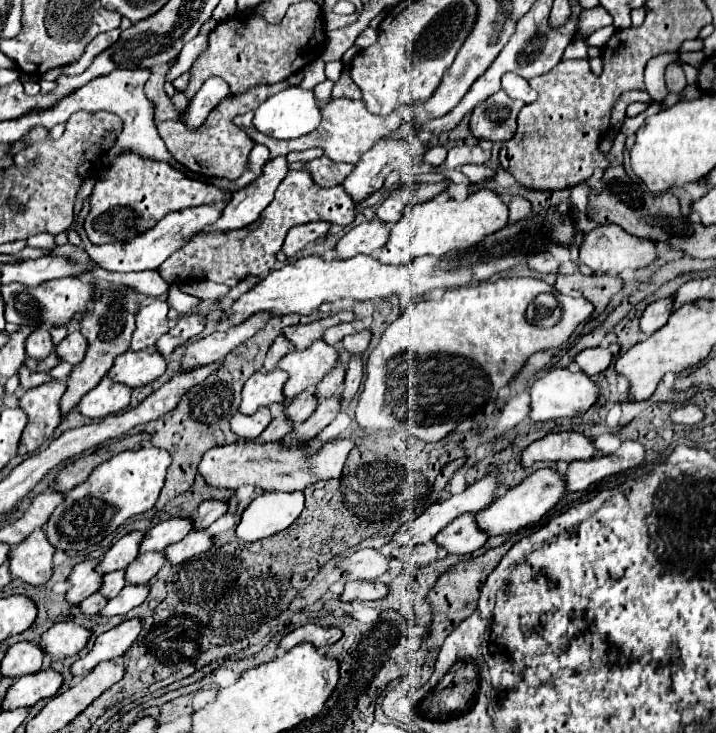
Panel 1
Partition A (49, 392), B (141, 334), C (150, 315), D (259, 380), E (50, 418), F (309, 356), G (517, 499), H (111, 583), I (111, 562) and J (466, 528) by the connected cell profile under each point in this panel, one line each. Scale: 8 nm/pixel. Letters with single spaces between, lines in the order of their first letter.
A E
B C
D
F
G
H
I
J

